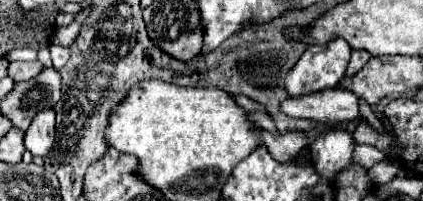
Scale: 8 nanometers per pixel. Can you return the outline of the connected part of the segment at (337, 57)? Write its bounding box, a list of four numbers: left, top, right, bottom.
[285,39,351,95]

